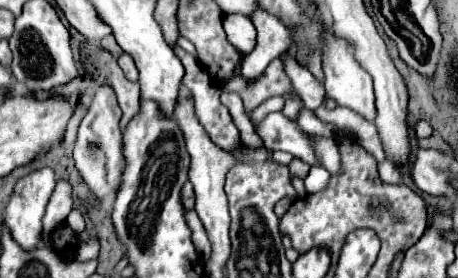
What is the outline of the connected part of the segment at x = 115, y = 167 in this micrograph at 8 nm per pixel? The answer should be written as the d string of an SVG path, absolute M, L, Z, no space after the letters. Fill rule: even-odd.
M98 83L92 105L88 107L88 113L84 115L78 127L74 161L76 161L76 169L84 177L90 191L100 199L108 193L118 191L118 175L122 175L122 131L118 127L120 115L122 113L118 111L118 103L112 87L108 83Z

